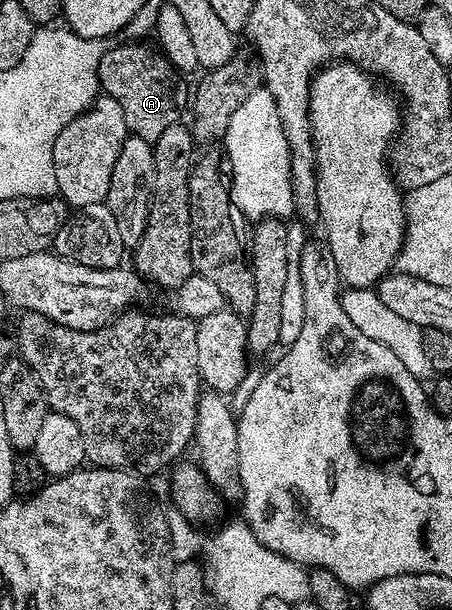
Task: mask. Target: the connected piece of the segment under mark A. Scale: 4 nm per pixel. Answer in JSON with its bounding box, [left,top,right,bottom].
[99,43,187,142]

